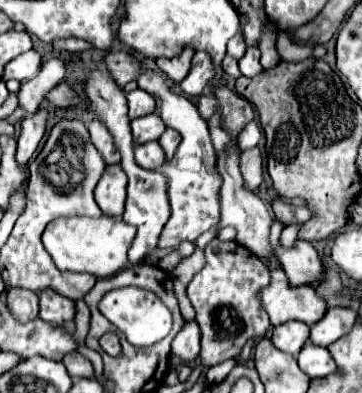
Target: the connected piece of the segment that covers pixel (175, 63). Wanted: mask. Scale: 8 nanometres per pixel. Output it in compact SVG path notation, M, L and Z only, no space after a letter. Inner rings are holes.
M188 47L178 57L172 57L172 59L160 57L160 59L156 59L156 65L158 65L160 71L166 73L168 79L172 79L174 83L180 83L188 75L188 71L190 71L192 57L194 57L194 49Z

